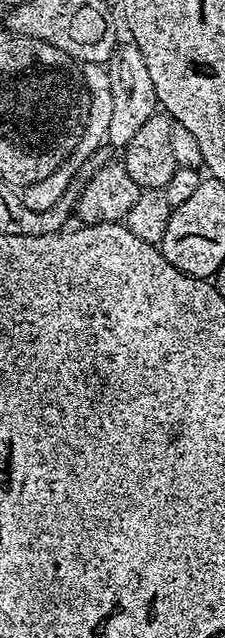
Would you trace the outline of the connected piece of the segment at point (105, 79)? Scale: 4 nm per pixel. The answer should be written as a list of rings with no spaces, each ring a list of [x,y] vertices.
[[[89,62],[82,63],[81,71],[83,74],[83,85],[87,93],[87,112],[88,120],[87,127],[84,129],[81,138],[78,140],[77,146],[70,154],[70,158],[61,166],[49,174],[49,177],[42,179],[40,182],[35,182],[26,185],[21,192],[23,201],[29,209],[34,212],[41,210],[52,209],[53,206],[61,200],[61,195],[65,194],[68,189],[69,182],[78,175],[80,169],[83,168],[84,162],[96,155],[100,149],[99,146],[104,143],[109,120],[113,113],[114,90],[112,86],[110,69],[101,63]]]

